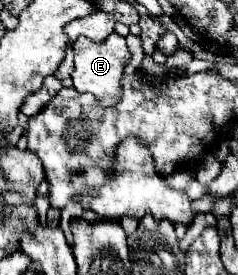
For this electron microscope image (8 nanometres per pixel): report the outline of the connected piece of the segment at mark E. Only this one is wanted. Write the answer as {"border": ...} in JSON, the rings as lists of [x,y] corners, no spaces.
{"border":[[[115,34],[115,38],[107,38],[101,44],[89,38],[77,38],[73,44],[73,54],[75,54],[75,72],[71,74],[71,78],[75,90],[93,94],[101,102],[101,106],[115,106],[119,102],[119,84],[121,84],[123,68],[125,62],[129,62],[131,58],[125,38]]]}

